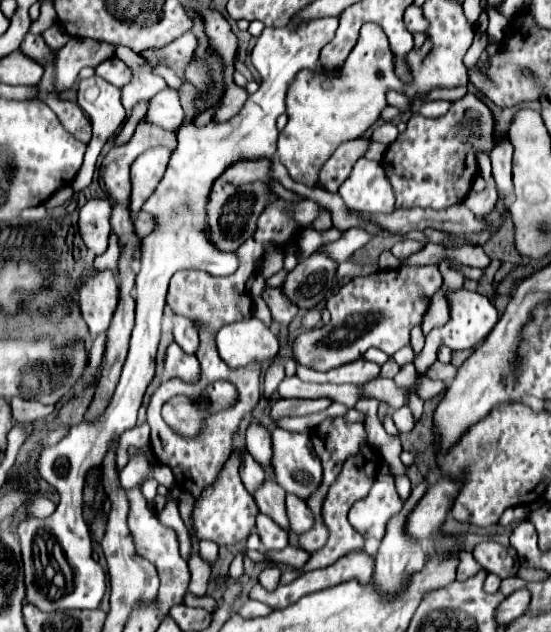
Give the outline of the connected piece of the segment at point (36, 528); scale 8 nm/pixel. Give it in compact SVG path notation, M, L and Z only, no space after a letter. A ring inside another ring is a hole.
M321 17L299 25L287 25L287 27L265 27L251 53L251 63L263 79L259 91L247 97L241 111L227 123L209 121L207 125L201 127L193 123L185 123L179 129L177 151L169 159L165 177L143 205L143 211L149 213L155 221L155 230L142 241L141 271L137 273L137 283L135 283L135 301L137 301L135 329L131 335L129 355L125 359L117 389L109 399L109 405L101 413L101 417L71 427L71 431L57 445L45 447L37 459L41 477L47 483L55 485L55 489L61 495L61 503L57 505L51 517L47 519L23 517L17 529L21 539L21 549L23 549L27 601L37 605L39 609L43 611L97 609L105 595L107 589L105 571L91 557L93 545L89 537L89 527L81 515L83 487L89 471L101 467L101 461L109 453L109 447L119 439L119 435L127 429L133 429L137 423L137 411L141 407L145 389L149 387L155 375L155 353L161 335L161 315L165 307L169 279L183 269L199 269L211 275L231 275L237 271L239 265L237 255L211 249L213 245L207 241L205 235L207 231L205 205L215 179L221 177L225 169L229 169L239 161L257 161L267 157L271 163L269 177L279 181L289 191L297 195L313 197L315 201L321 201L325 207L333 209L331 217L337 229L363 227L371 233L389 237L389 233L383 233L377 227L363 225L359 219L349 217L347 205L337 193L329 193L323 187L309 189L301 183L293 183L291 177L287 175L287 169L281 165L281 161L277 161L279 131L275 127L275 119L281 113L285 113L287 85L301 69L319 71L319 61L317 61L319 49L323 49L327 41L333 39L337 27L339 27L339 17Z

